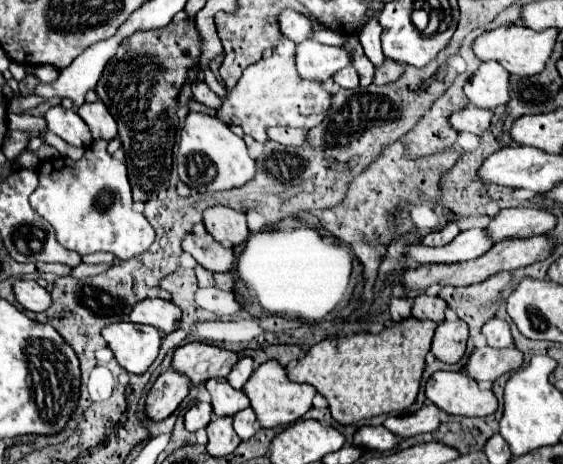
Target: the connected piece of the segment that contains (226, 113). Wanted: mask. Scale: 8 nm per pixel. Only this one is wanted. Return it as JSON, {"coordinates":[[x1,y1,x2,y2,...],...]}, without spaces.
{"coordinates":[[283,38,279,42,273,56,251,64,243,72,237,86,227,92,229,96,223,100,223,108,217,110,217,116,229,126,239,124,245,134,253,136,261,144,269,140,267,128,271,126,293,126,305,130,319,126,331,108,333,96,323,88,321,82,303,80,299,76,295,66,295,44,289,38]]}

